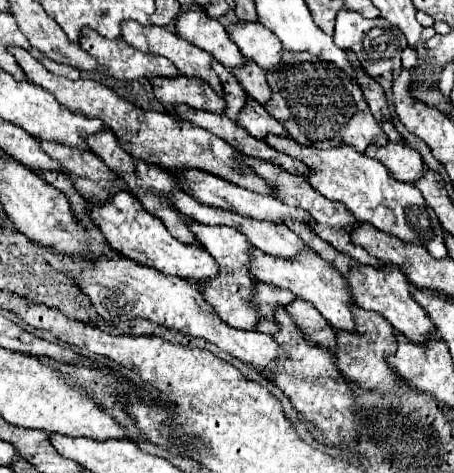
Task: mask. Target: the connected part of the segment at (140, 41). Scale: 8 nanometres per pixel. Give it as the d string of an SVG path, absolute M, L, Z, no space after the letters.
M129 20L129 22L123 24L123 40L125 40L129 46L133 46L133 48L145 52L145 54L153 54L153 56L165 56L165 58L169 58L171 62L175 62L175 66L179 68L179 72L181 72L183 76L205 80L205 82L207 82L207 84L209 84L219 96L223 96L223 84L221 84L219 76L215 74L215 70L213 70L213 66L211 66L213 56L207 54L207 52L203 52L203 50L199 50L197 46L189 44L187 40L179 38L179 36L173 34L171 30L161 28L161 26L145 28L145 26L139 26L137 22L131 22L131 20Z

